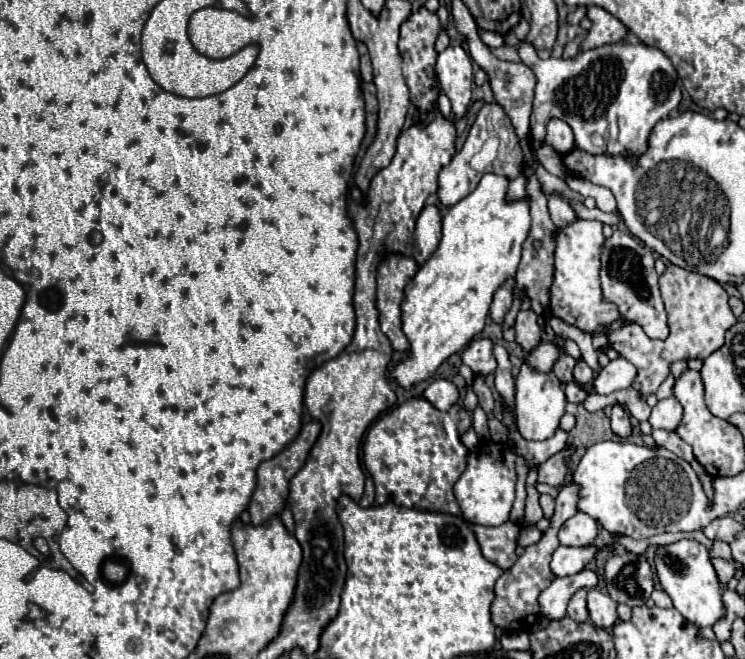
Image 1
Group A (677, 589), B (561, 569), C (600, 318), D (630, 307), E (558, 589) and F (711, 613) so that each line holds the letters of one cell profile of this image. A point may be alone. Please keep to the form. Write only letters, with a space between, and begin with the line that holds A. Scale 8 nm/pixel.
A F
B
C
D
E

